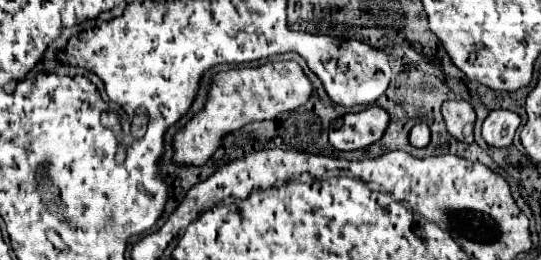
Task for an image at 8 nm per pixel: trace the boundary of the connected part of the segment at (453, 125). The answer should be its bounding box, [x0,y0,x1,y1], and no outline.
[443,101,475,143]

